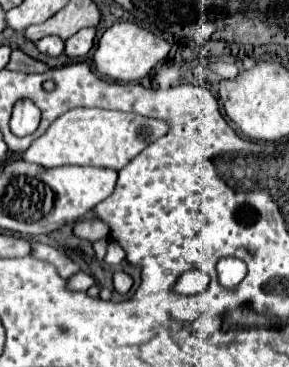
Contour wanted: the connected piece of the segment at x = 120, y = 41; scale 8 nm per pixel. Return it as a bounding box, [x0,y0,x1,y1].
[94,23,170,83]

